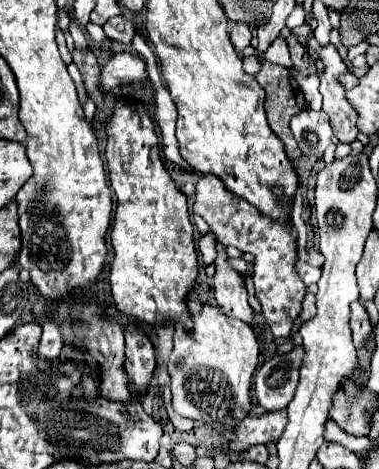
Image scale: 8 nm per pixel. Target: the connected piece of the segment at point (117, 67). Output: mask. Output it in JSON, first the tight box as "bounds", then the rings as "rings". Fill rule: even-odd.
{"bounds":[101,53,149,91],"rings":[[[115,53],[113,59],[101,69],[101,83],[105,91],[113,91],[121,85],[139,83],[145,85],[149,81],[147,63],[133,53]]]}

